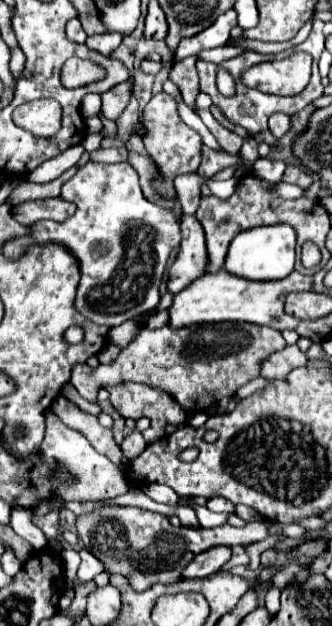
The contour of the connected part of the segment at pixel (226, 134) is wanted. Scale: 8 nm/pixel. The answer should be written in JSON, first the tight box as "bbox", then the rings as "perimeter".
{"bbox":[198,109,244,155],"perimeter":[[[204,109],[204,111],[198,111],[198,115],[200,115],[200,119],[204,121],[204,125],[212,131],[212,135],[216,137],[216,141],[220,143],[220,147],[226,151],[226,153],[232,153],[232,155],[236,155],[238,151],[240,151],[244,139],[236,133],[232,133],[232,131],[228,131],[226,127],[222,127],[214,117],[212,117],[212,113],[208,111],[208,109]]]}

